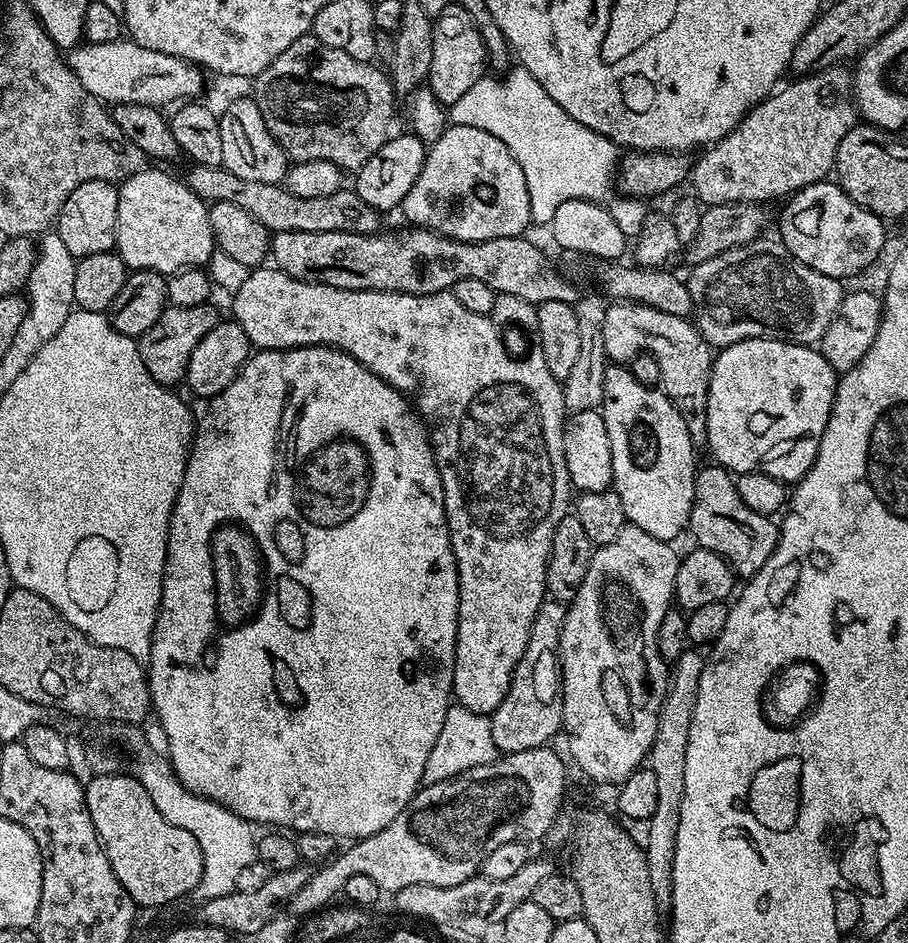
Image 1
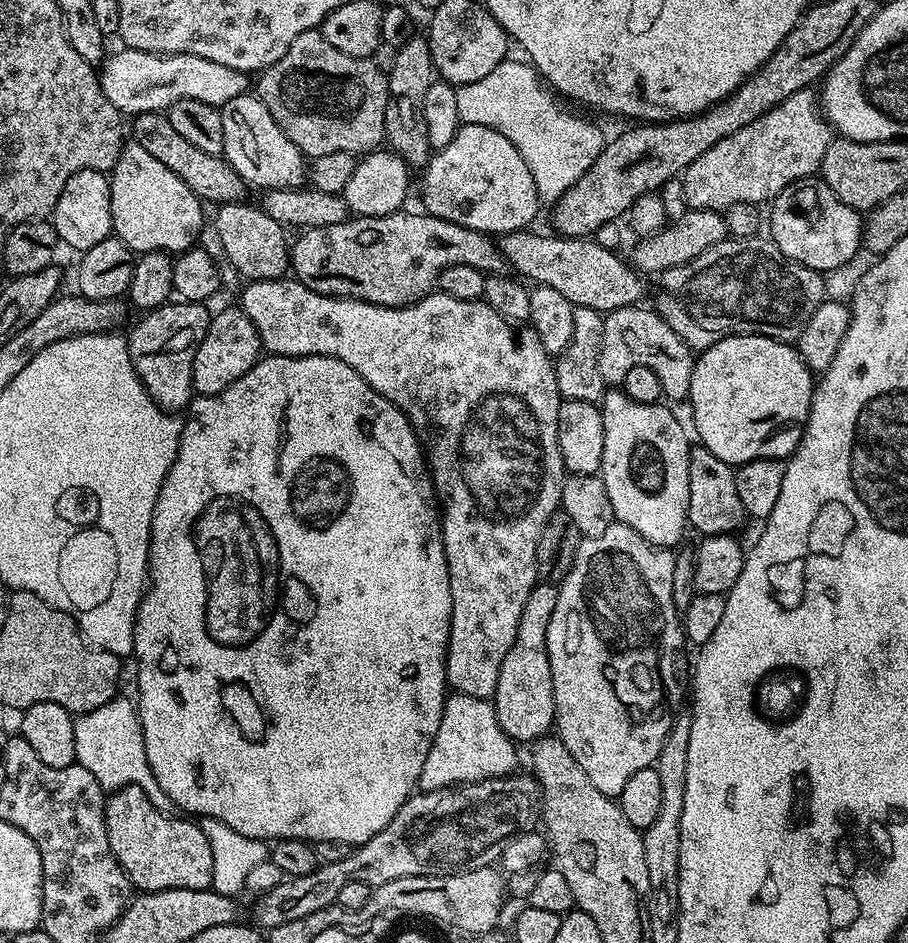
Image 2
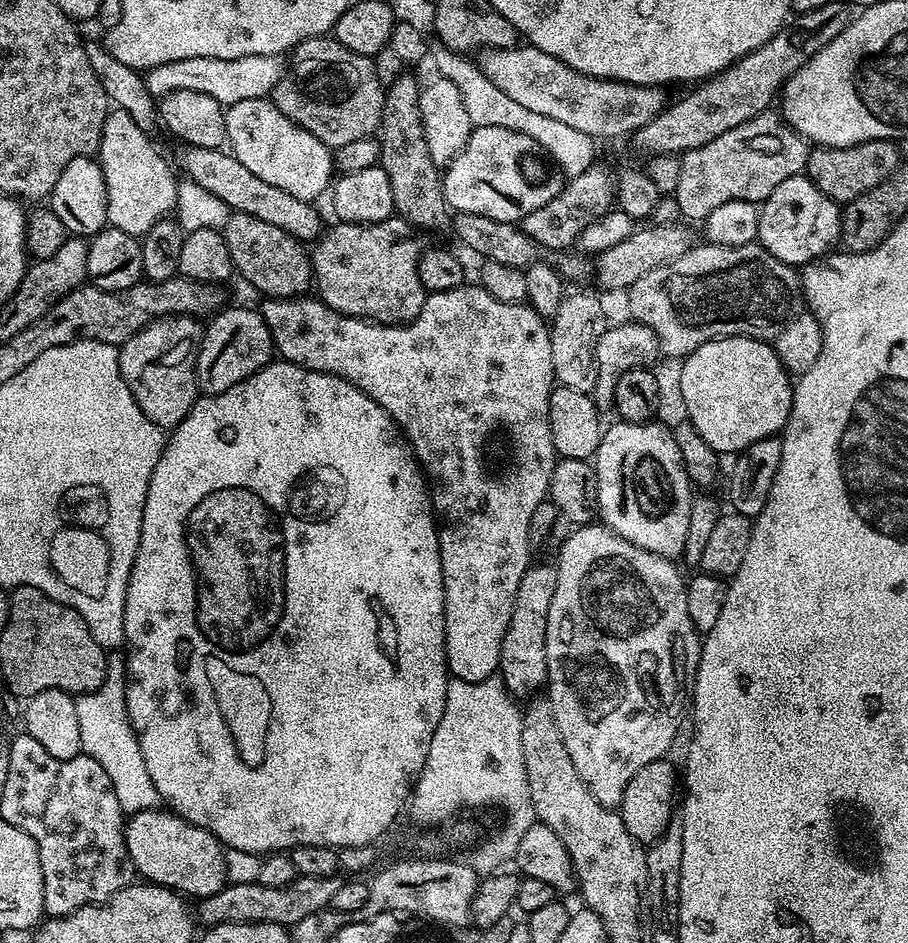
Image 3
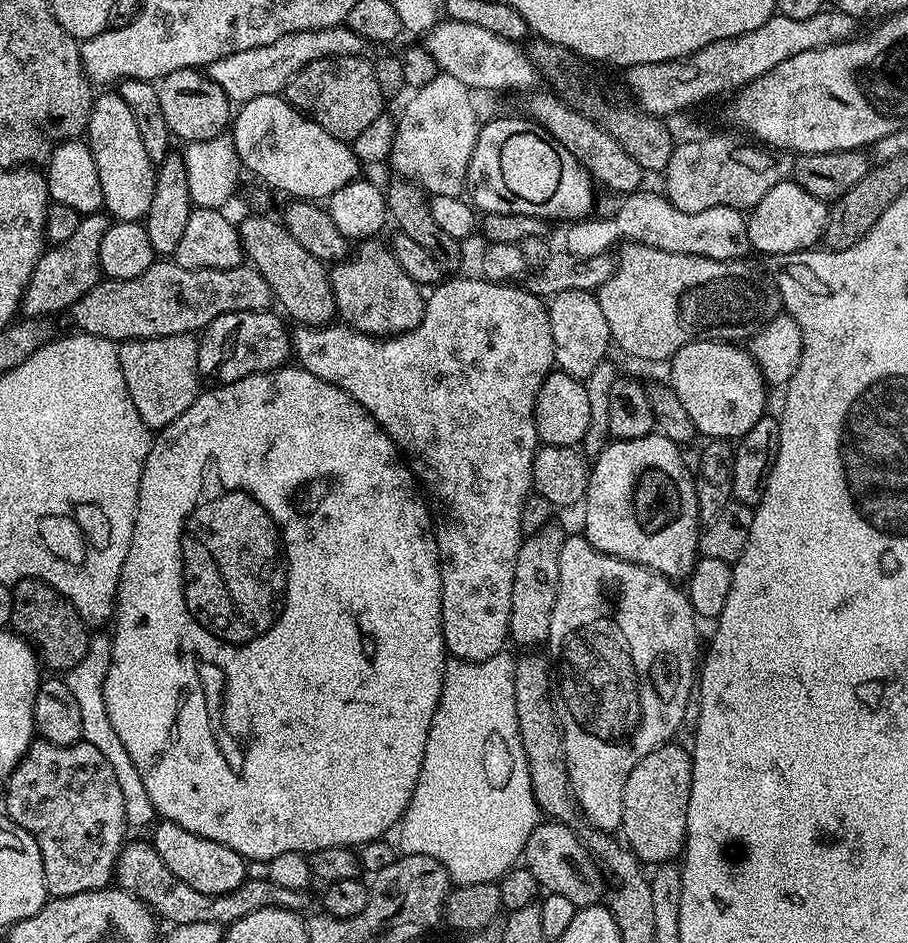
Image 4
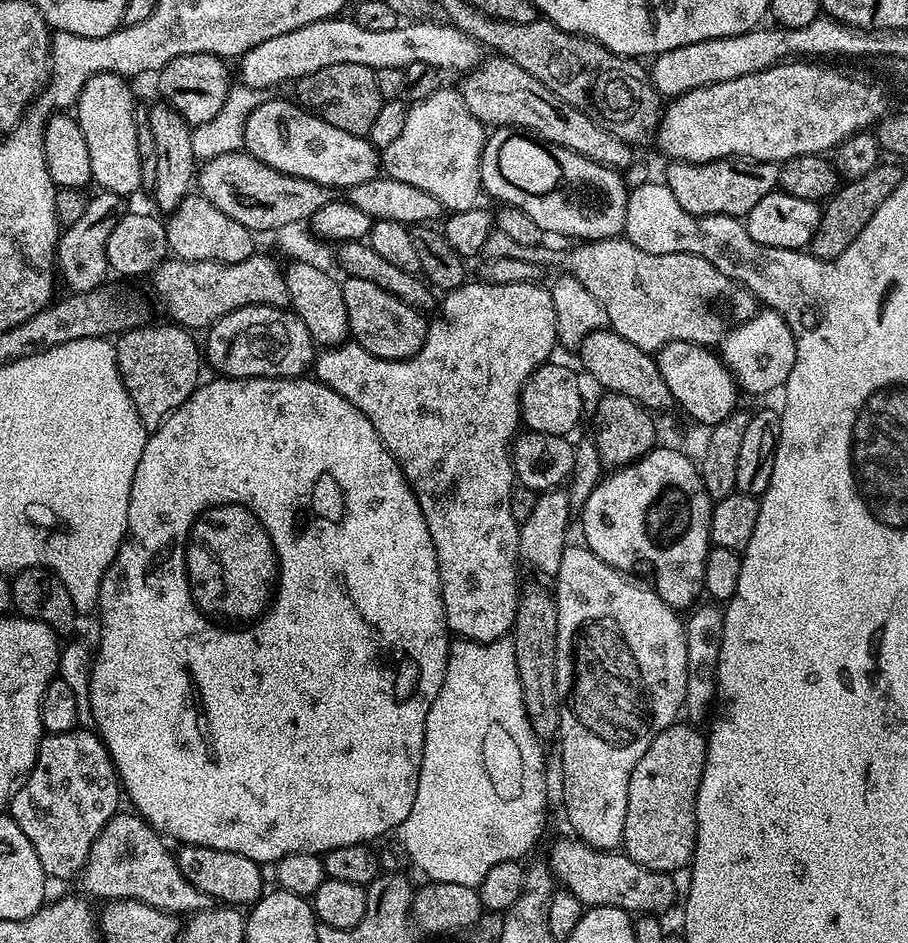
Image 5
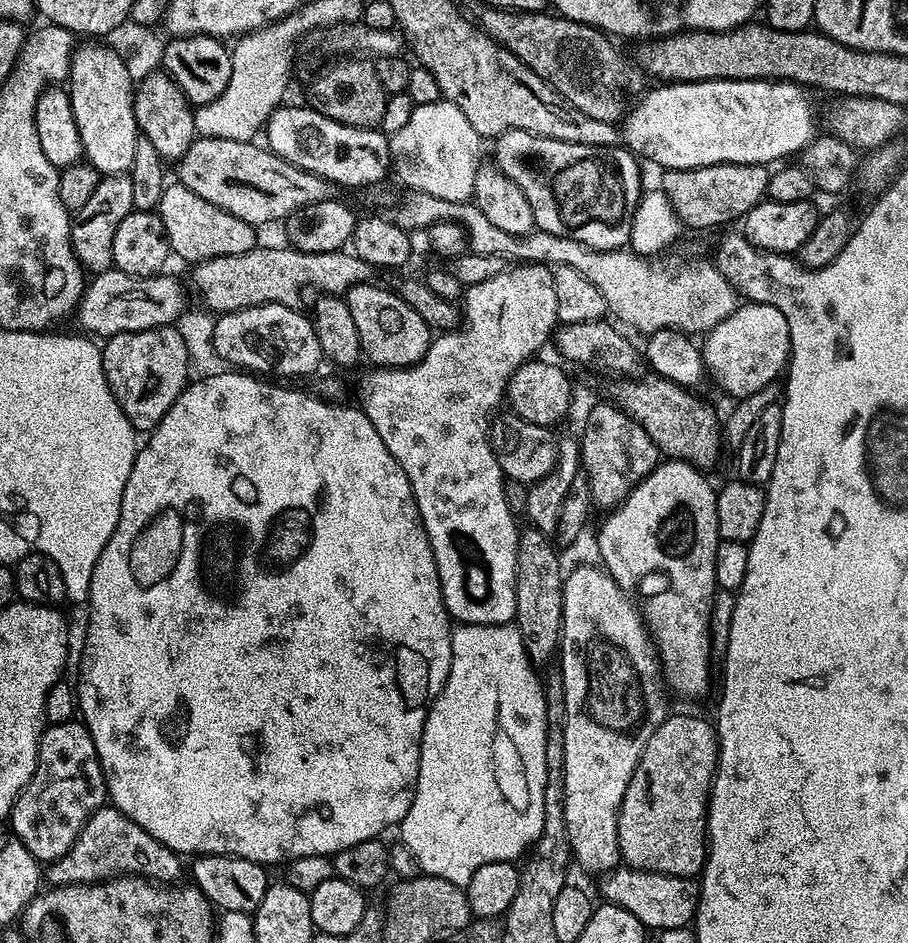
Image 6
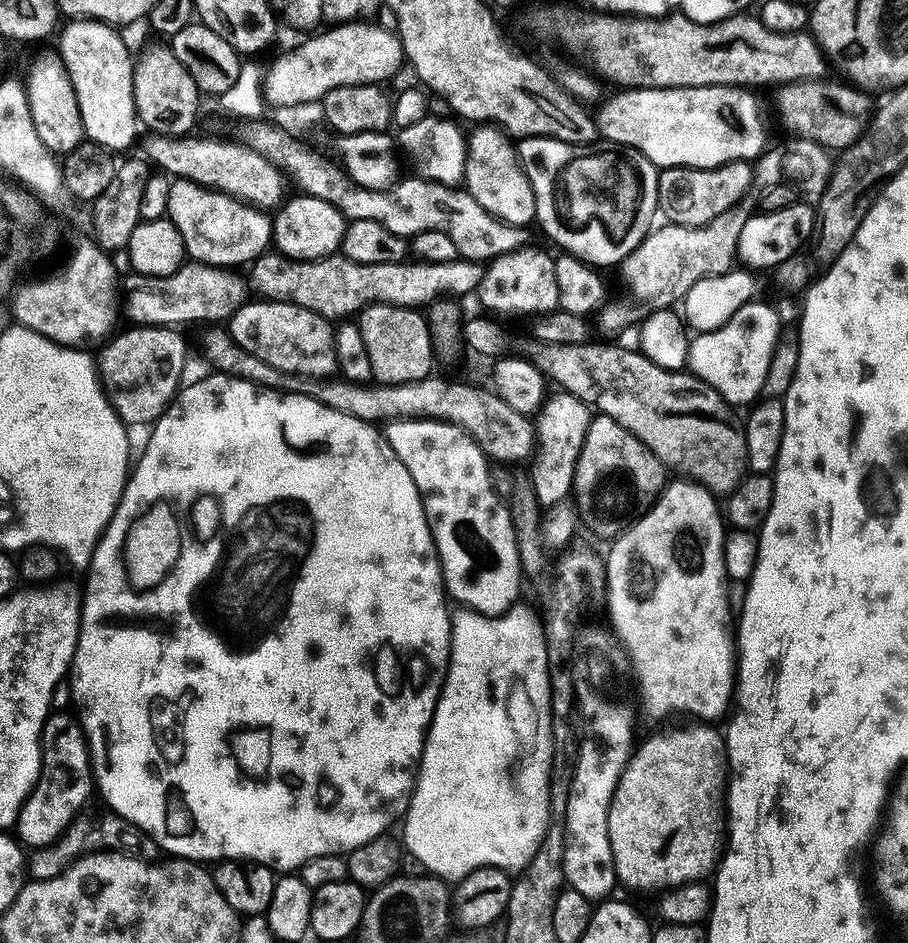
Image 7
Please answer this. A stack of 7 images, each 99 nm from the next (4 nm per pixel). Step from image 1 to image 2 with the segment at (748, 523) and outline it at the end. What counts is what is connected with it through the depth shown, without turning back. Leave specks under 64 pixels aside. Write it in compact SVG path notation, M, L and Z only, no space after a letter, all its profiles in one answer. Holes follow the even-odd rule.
M692 446L688 450L688 481L690 482L690 502L688 503L688 523L700 531L701 537L731 536L739 533L746 521L746 513L736 489L736 474L733 465L714 458L710 450L702 446Z

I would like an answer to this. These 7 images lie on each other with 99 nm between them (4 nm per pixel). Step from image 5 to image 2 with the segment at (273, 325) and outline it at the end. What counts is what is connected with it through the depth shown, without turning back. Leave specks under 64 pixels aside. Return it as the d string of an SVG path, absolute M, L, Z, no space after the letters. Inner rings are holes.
M233 306L233 308L222 309L220 313L217 311L206 330L206 338L202 338L194 354L192 387L202 396L218 394L226 390L226 386L242 378L242 374L249 372L261 356L260 335L243 308Z

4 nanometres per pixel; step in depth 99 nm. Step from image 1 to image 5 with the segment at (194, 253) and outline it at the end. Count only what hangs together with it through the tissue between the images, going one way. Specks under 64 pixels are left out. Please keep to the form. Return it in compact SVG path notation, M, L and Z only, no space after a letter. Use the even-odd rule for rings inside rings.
M99 72L98 74L89 78L88 81L82 86L82 90L80 91L80 96L75 102L74 105L74 115L76 121L80 123L80 129L82 130L83 136L86 138L86 146L90 149L90 170L92 171L92 179L95 183L99 185L103 191L113 192L114 194L118 194L119 196L123 196L125 198L131 197L131 192L139 193L141 191L140 187L140 159L138 158L138 134L136 133L136 114L138 111L138 105L132 101L132 88L127 79L123 76L116 76L112 72Z

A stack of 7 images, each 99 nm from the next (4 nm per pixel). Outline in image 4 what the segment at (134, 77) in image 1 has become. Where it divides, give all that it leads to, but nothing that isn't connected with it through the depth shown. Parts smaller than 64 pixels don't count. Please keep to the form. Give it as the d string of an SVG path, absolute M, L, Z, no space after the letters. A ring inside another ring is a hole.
M347 26L323 28L322 30L306 30L286 34L278 38L278 42L270 42L270 46L254 46L254 50L242 50L238 54L225 56L223 60L215 60L207 65L206 71L210 79L222 86L229 101L243 102L255 96L275 96L283 93L284 87L310 62L321 60L327 56L359 56L366 48L366 41Z

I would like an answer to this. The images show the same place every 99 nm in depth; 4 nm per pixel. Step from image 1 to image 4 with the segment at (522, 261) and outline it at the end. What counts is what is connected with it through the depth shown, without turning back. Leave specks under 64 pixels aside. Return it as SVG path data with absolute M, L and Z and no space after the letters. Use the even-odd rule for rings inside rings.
M373 238L357 243L351 255L331 265L330 275L339 319L348 327L367 336L387 338L401 336L404 332L413 332L420 325L424 317L426 296L425 293L420 293L423 292L421 285L415 284L410 278L410 274L406 274L406 270L402 270L396 253L385 241L384 244L382 241L383 239Z

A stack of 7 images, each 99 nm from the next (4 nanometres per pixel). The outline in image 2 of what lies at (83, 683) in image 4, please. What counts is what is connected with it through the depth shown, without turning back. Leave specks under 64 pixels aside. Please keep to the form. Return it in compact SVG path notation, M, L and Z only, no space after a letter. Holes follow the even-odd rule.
M117 695L115 700L106 702L106 706L98 706L98 710L81 712L75 717L74 726L74 754L76 763L80 764L106 790L124 788L127 784L138 786L146 798L158 810L166 813L173 811L172 800L158 786L158 778L154 778L154 770L150 770L150 762L146 756L146 742L140 725L140 714L135 703L132 704L124 697Z

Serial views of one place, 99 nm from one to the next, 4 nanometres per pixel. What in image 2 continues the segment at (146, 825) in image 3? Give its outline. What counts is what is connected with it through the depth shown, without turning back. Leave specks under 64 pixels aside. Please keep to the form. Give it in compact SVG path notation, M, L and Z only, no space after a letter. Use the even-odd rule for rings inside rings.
M129 784L124 788L115 789L105 799L104 817L106 818L106 838L110 838L110 850L114 850L114 858L118 858L133 889L145 893L161 892L171 888L178 890L211 888L214 878L214 850L210 850L210 842L195 819L158 810L152 805L150 798L142 794L138 786Z

